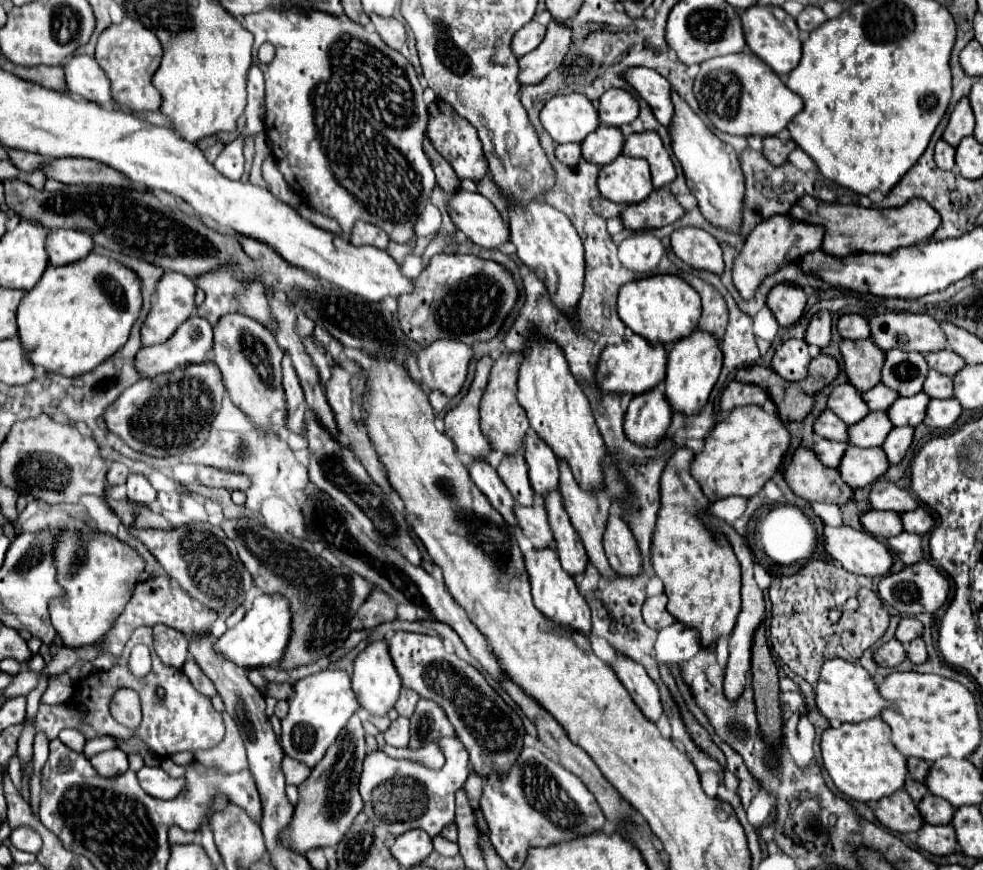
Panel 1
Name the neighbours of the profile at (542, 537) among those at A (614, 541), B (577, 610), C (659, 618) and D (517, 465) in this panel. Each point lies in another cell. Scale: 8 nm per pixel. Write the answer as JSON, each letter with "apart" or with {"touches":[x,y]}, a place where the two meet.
{"A":"apart","B":{"touches":[544,547]},"C":"apart","D":{"touches":[526,505]}}

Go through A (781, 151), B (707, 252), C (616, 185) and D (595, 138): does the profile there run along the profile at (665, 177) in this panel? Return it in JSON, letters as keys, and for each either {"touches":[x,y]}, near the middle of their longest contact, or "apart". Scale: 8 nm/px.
{"A":"apart","B":"apart","C":{"touches":[646,162]},"D":{"touches":[623,145]}}

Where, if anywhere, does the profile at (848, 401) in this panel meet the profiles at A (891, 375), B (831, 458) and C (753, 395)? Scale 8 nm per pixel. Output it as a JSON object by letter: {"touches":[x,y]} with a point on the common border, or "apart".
{"A":"apart","B":"apart","C":"apart"}

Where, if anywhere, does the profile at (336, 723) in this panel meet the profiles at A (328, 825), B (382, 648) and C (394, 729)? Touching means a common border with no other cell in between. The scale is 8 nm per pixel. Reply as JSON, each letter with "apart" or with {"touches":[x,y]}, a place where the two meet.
{"A":{"touches":[333,742]},"B":{"touches":[353,690]},"C":"apart"}

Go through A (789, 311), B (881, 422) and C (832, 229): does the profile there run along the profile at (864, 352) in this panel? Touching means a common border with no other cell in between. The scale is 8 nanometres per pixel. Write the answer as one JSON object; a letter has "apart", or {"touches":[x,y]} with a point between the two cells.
{"A":"apart","B":"apart","C":"apart"}

